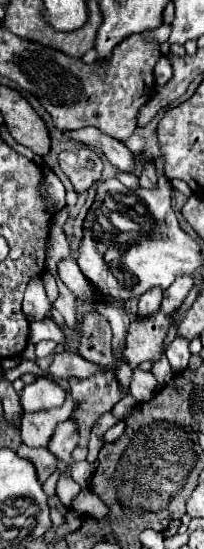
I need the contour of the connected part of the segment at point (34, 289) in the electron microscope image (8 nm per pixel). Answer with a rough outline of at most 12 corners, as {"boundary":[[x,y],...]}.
{"boundary":[[41,277],[27,283],[23,313],[29,321],[43,319],[51,309]]}

